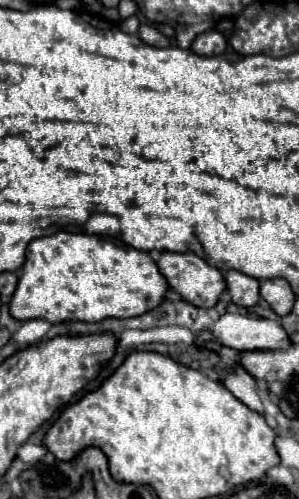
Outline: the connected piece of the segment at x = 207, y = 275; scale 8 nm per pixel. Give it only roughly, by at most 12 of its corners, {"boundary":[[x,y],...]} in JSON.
{"boundary":[[163,251],[157,267],[191,305],[213,307],[223,273],[195,253]]}

